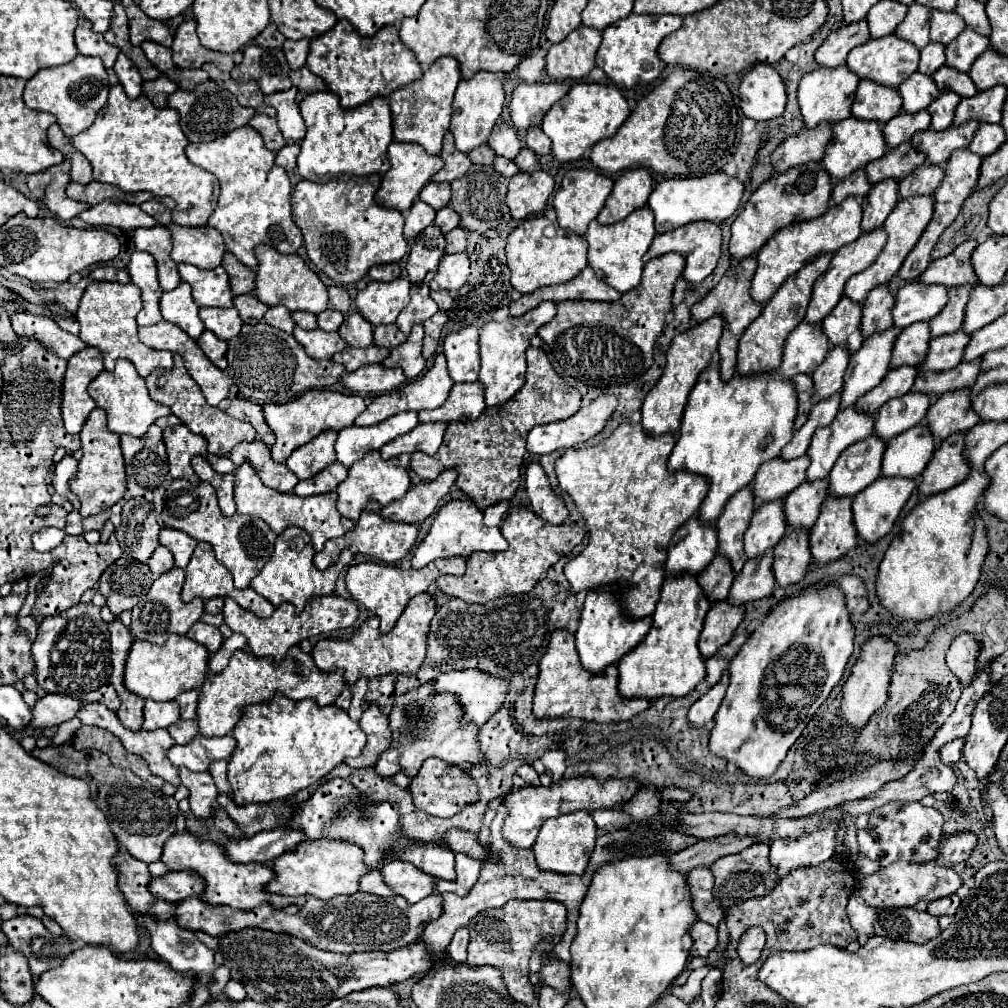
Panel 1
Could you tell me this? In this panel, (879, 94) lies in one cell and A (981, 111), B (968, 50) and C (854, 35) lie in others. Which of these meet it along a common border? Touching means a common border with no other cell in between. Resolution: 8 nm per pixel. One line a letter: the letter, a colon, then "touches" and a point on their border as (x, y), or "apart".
A: apart
B: apart
C: apart

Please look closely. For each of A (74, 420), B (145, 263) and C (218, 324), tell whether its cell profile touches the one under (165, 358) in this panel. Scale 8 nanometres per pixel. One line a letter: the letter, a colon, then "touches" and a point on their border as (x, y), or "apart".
A: touches (100, 353)
B: touches (140, 299)
C: apart

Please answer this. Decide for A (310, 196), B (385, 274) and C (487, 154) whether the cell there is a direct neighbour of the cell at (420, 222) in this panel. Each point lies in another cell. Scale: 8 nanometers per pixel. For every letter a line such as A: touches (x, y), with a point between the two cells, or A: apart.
A: touches (402, 229)
B: apart
C: apart

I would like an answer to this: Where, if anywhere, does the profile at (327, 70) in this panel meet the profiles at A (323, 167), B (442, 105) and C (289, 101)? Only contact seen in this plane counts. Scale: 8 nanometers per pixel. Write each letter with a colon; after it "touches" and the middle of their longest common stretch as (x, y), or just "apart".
A: touches (354, 106)
B: touches (407, 85)
C: apart

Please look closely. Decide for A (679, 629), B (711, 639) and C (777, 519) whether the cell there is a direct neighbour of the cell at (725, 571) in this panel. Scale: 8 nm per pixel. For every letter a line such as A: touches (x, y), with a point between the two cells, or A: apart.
A: touches (703, 591)
B: touches (718, 602)
C: apart

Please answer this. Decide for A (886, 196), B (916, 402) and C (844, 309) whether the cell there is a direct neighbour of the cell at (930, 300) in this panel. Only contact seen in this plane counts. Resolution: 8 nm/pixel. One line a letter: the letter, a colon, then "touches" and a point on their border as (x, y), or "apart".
A: apart
B: apart
C: apart

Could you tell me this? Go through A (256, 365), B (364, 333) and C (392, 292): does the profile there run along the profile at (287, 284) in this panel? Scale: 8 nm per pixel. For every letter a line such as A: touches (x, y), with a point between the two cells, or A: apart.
A: apart
B: apart
C: apart

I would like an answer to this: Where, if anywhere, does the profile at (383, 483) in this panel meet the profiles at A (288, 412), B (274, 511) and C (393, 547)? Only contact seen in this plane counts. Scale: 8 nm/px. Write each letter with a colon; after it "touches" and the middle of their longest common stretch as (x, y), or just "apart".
A: apart
B: touches (339, 511)
C: touches (366, 506)

